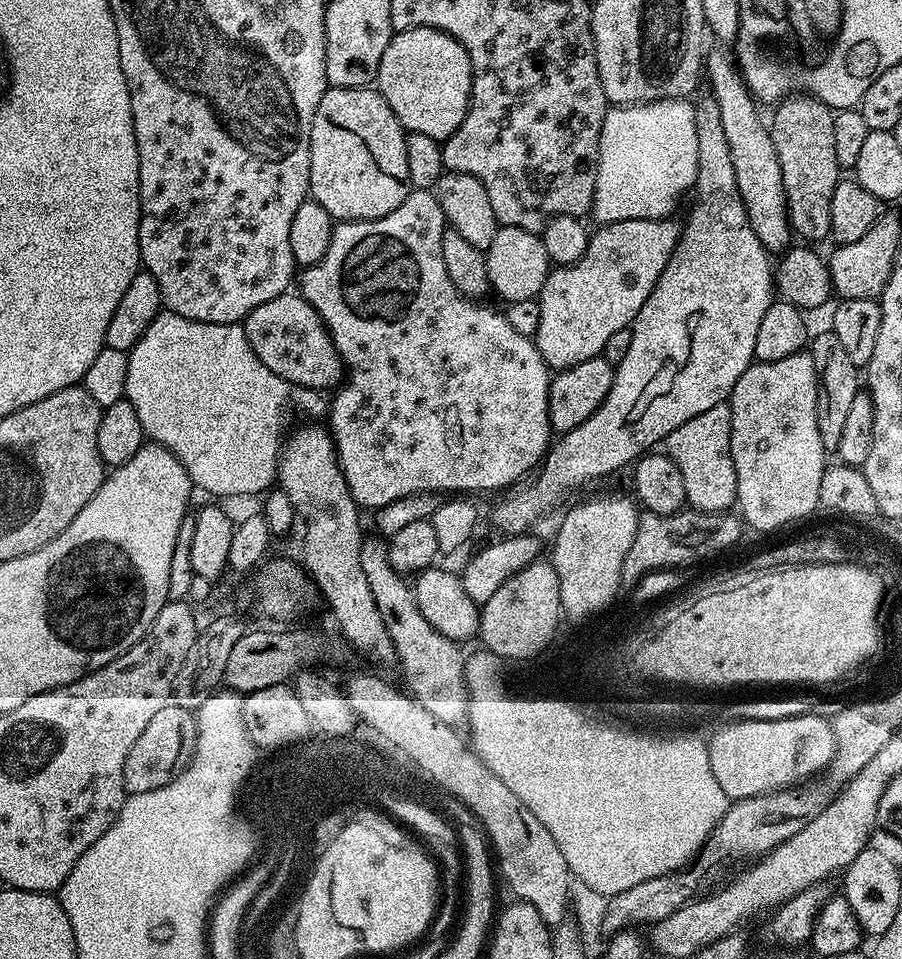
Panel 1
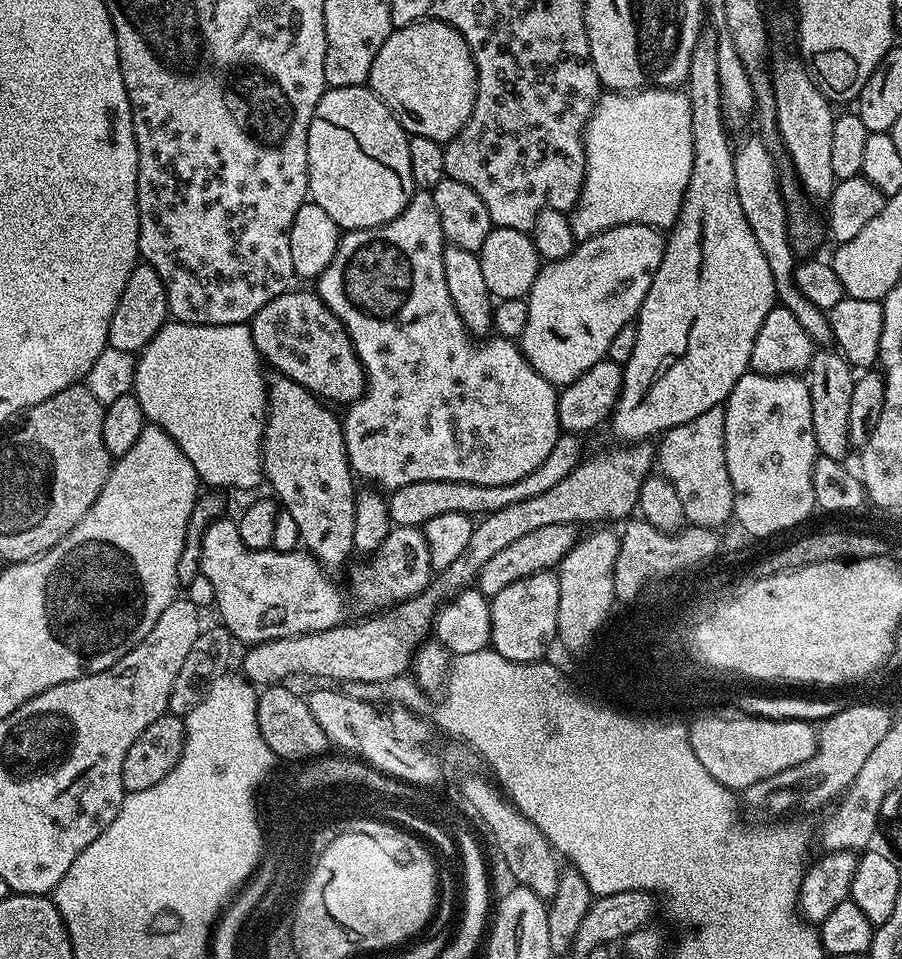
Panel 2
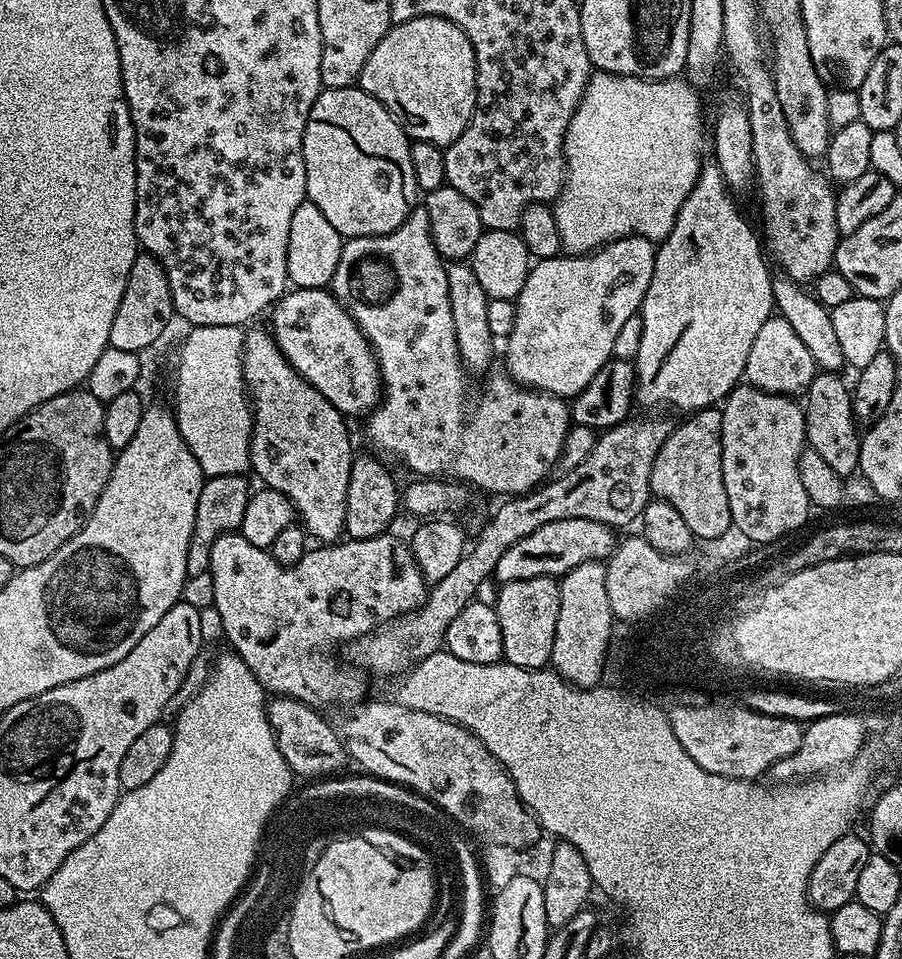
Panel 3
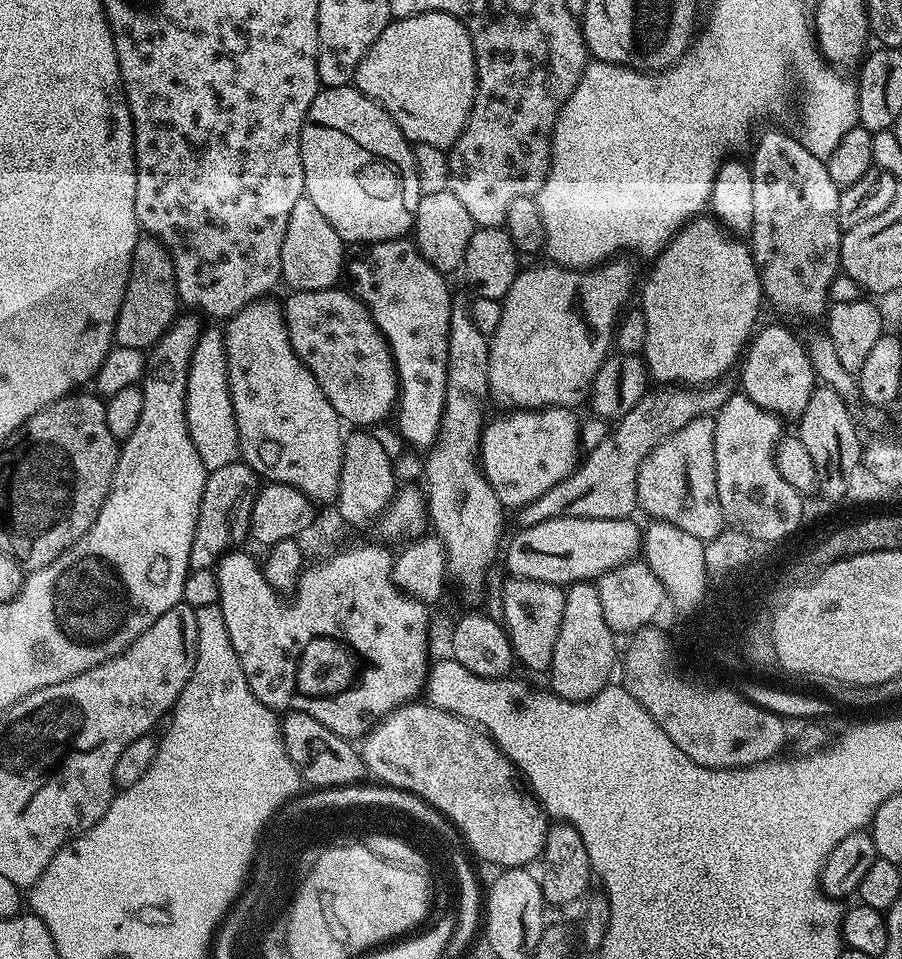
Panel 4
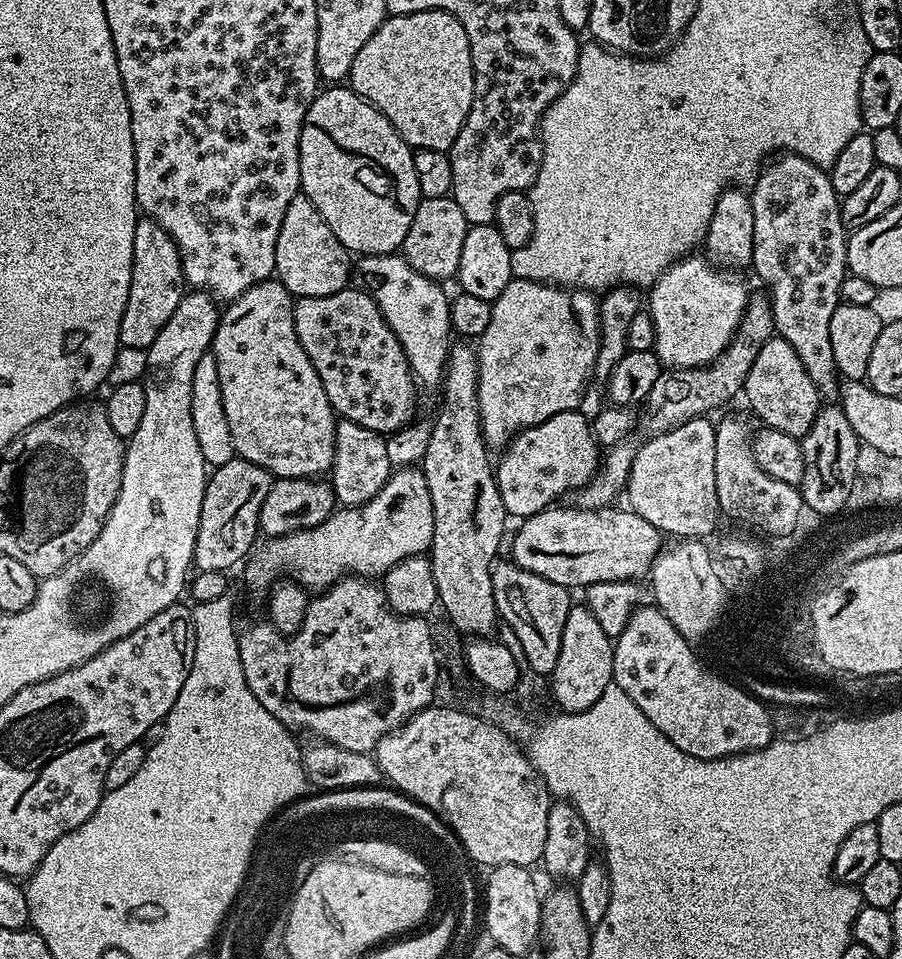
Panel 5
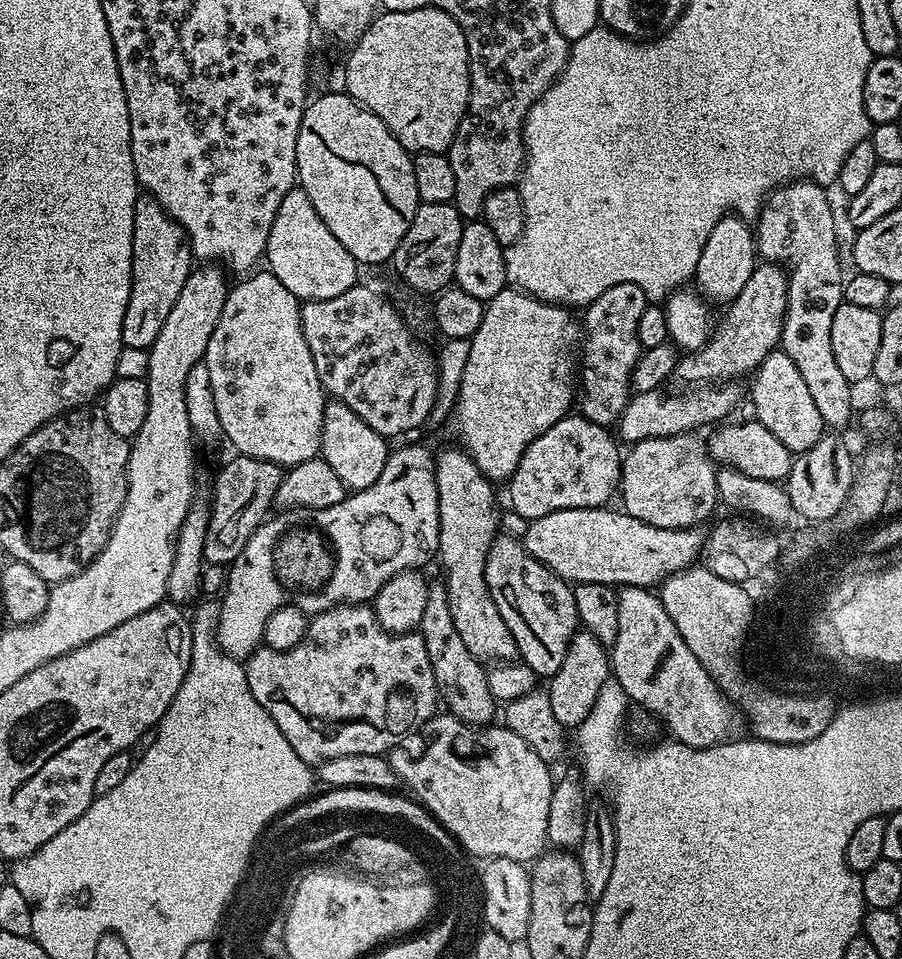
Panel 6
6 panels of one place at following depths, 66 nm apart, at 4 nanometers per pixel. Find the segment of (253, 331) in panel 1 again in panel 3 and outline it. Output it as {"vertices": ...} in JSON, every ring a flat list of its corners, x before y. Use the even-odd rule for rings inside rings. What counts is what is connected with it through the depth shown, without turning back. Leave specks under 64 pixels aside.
{"vertices":[[293,287,272,305,271,316,272,337,301,378,310,382,344,417,371,413,382,395,376,353,358,322,354,322,328,288]]}

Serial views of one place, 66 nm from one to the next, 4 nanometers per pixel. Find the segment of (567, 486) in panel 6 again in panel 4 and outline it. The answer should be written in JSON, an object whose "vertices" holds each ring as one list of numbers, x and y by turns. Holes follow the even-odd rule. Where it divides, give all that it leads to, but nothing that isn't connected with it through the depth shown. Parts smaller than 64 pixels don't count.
{"vertices":[[521,408,508,410,497,420,489,419,480,438,478,463,490,482,494,494,498,494,505,509,517,510,541,498,546,490,562,482,576,469,582,456,580,446,580,420,571,408]]}

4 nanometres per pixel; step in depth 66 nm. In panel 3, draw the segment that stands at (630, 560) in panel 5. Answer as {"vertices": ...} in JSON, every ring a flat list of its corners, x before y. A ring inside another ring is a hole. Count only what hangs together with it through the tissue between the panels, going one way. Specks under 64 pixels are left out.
{"vertices":[[566,518,564,521,547,522,505,550,498,558,495,579,498,578,500,584,509,584,522,578,562,577,574,570,574,566,582,566,582,562,600,562,611,556,612,549,618,543,617,537,612,537,612,534,614,532,611,527,588,521,586,518]]}

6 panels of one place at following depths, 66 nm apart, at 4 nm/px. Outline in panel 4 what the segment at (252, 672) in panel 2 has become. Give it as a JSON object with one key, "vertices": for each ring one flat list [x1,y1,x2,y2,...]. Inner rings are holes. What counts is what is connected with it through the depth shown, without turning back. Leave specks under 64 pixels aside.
{"vertices":[[717,382,707,386,653,387,644,393,644,397,626,415,615,421,607,438,599,446,591,448,567,478,556,483,550,490,546,490,541,498,536,498,534,502,517,509,518,524,521,527,528,527,537,525,538,522,548,521,552,517,596,517,615,520,633,515,632,512,637,509,639,503,637,498,638,474,649,454,662,442,666,442,666,438,670,438,675,432,682,430,682,426,686,426,686,422,694,422,694,418,699,416,715,414,732,395,734,395,734,388,731,388,728,382]]}

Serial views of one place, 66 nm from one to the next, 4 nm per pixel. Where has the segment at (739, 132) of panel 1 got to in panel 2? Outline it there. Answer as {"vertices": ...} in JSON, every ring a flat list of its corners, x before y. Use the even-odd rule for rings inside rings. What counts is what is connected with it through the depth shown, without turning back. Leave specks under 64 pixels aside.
{"vertices":[[756,134,746,137,741,144,735,145,734,186,738,190,738,198,742,202,742,214,746,214,746,222,750,222,750,231,754,233,754,238,758,241,762,254,766,254,770,274,774,274,777,301,786,310,790,310,790,314,794,314,794,318,798,318,802,330,806,330,806,334,810,334,813,345,828,346,833,343,833,339,827,311,814,306,814,302,810,302,810,298,806,298,796,285,798,256,795,256,797,253,794,251,792,240,788,237,788,209,784,202,782,180,776,177,776,160,767,147,771,148]]}

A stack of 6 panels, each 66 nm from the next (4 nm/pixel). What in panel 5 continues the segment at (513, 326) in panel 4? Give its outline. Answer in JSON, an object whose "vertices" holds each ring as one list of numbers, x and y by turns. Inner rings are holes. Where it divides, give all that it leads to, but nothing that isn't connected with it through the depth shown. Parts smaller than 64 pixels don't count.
{"vertices":[[512,279,497,300,491,301,490,326,478,338,478,406,480,429,489,449,503,449,522,430,554,418,554,414,575,412,584,400,584,387,593,379,600,353,601,301,583,288,543,284,537,280]]}

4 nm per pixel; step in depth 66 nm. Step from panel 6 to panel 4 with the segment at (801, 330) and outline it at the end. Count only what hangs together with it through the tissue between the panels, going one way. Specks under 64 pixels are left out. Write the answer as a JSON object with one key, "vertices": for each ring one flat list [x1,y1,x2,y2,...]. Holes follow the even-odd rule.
{"vertices":[[768,128,764,133,757,135,754,140,756,149,750,157,750,167,752,170,754,182,754,222,750,233,750,247,752,249,752,257,756,263,756,269,760,271,760,284,764,288,765,301,770,305,773,304,780,312,792,316,797,312,800,316,820,316,823,317,830,307,828,291,834,282,834,278,841,275,840,267,840,238,842,229,840,219,838,218,838,202,840,201,840,193,842,191,838,186,834,186,834,181,830,179,830,170,827,163,821,157,810,154,810,150,806,150,806,146,801,144,795,135,791,136,788,132,783,132,780,128]]}

